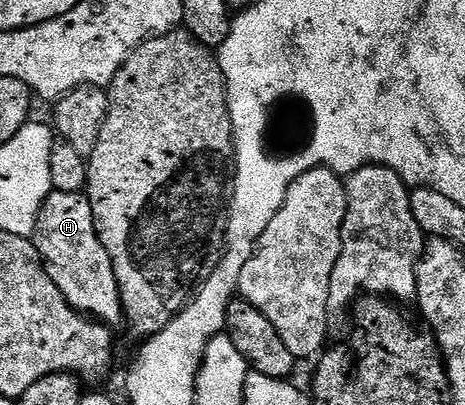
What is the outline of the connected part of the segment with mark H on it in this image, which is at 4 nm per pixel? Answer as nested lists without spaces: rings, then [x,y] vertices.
[[[52,190],[45,204],[41,204],[33,241],[49,280],[57,284],[61,296],[65,296],[74,310],[111,328],[124,321],[117,276],[113,272],[109,252],[105,252],[105,244],[101,244],[97,236],[93,208],[86,193]]]

